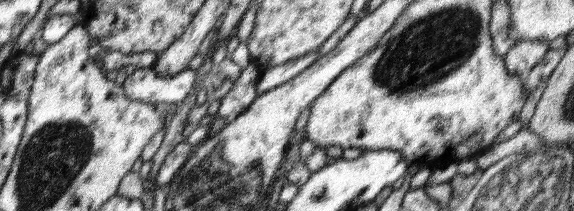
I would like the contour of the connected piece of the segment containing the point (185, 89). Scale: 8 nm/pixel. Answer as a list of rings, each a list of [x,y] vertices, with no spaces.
[[[153,66],[139,68],[123,82],[124,94],[130,100],[156,105],[160,102],[182,104],[194,92],[195,70],[184,69],[174,76],[157,73]]]

